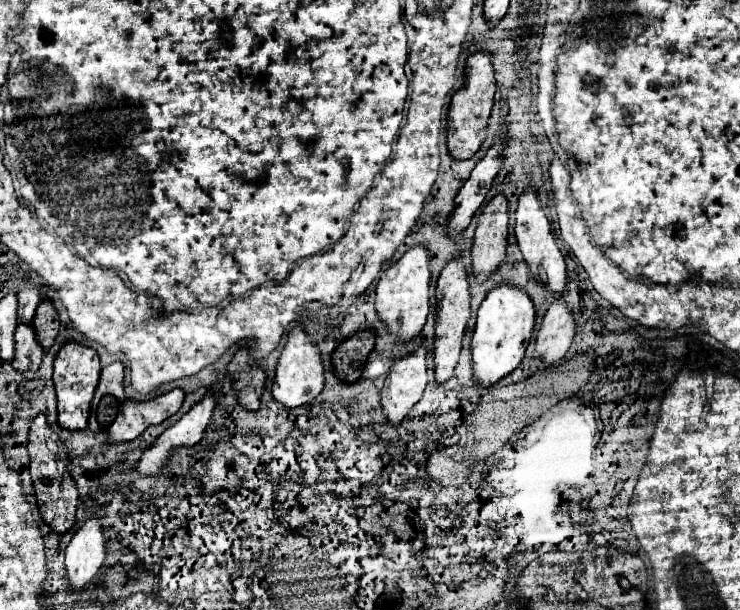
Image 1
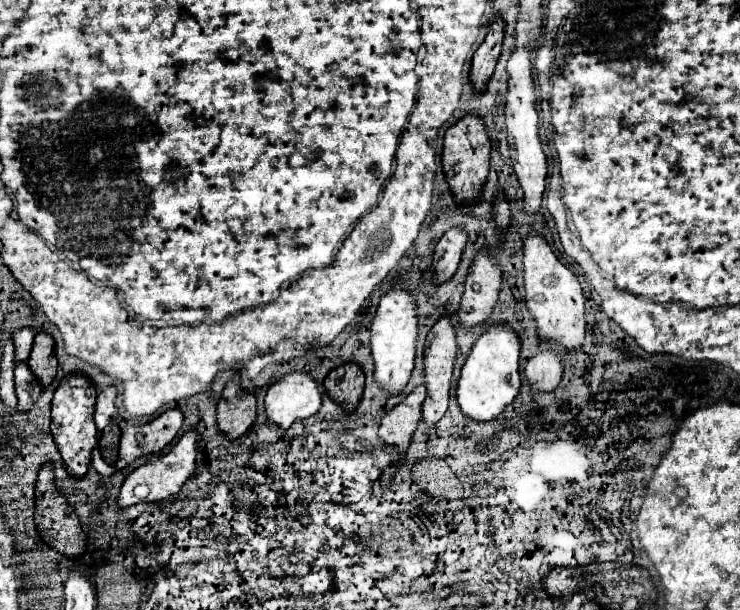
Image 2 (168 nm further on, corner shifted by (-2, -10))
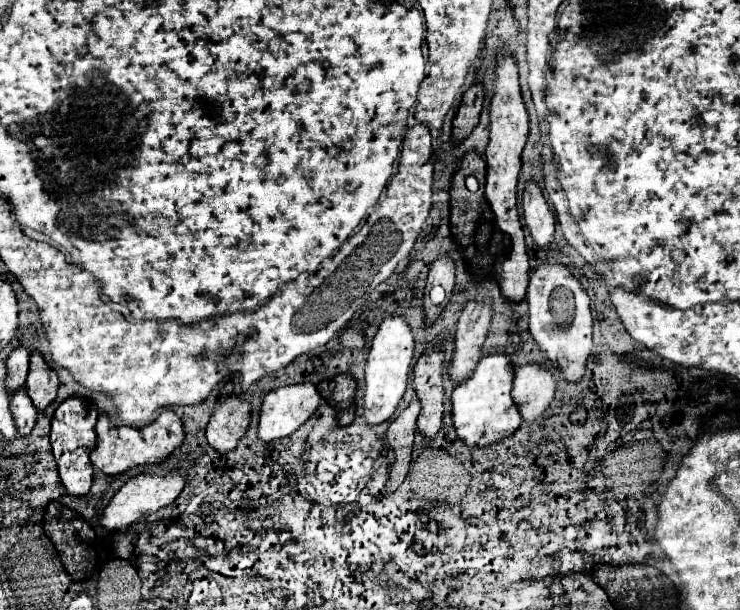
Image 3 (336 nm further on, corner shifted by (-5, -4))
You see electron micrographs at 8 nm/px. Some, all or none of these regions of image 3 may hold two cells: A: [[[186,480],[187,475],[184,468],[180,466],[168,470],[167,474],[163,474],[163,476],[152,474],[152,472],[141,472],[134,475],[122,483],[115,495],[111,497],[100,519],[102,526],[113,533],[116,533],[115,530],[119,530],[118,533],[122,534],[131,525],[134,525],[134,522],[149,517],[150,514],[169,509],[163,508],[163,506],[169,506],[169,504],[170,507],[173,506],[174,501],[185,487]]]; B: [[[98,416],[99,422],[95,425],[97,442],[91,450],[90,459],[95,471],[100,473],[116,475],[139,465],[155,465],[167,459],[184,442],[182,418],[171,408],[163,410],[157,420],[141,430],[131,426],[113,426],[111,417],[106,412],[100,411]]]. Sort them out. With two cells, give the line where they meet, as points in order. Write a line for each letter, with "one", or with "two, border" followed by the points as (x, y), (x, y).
A: one
B: one

